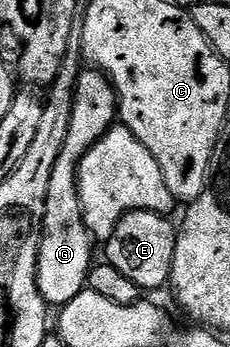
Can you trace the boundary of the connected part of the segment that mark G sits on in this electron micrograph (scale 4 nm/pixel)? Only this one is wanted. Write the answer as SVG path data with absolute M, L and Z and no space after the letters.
M83 69L76 80L72 120L68 124L68 138L60 160L52 172L52 184L48 184L46 215L42 225L42 239L38 249L38 287L47 307L61 308L82 290L87 289L90 268L95 261L95 239L82 219L82 202L78 199L78 166L82 158L103 138L118 118L118 94L114 85L101 70Z

